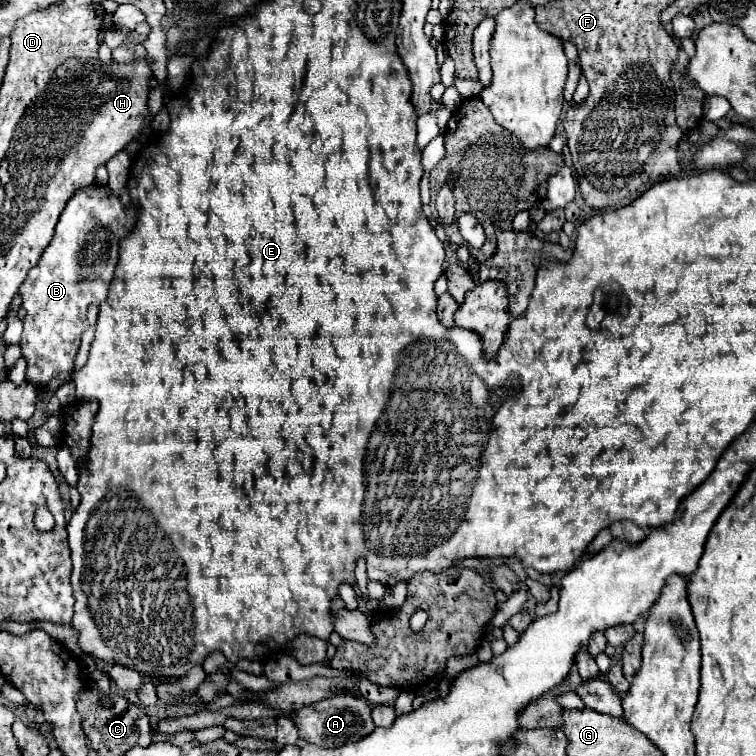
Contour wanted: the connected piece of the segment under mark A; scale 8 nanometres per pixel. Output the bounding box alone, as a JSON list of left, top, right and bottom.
[292,695,374,749]

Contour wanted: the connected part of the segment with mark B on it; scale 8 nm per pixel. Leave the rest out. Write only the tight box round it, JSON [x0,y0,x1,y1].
[20,185,136,395]

